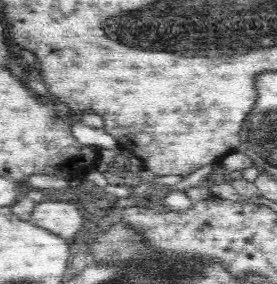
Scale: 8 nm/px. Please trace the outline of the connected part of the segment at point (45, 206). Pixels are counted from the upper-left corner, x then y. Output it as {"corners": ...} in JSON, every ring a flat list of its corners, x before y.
{"corners":[[73,199,50,202,46,200,36,204,30,222,68,240,76,232,80,232,85,218,82,208]]}

